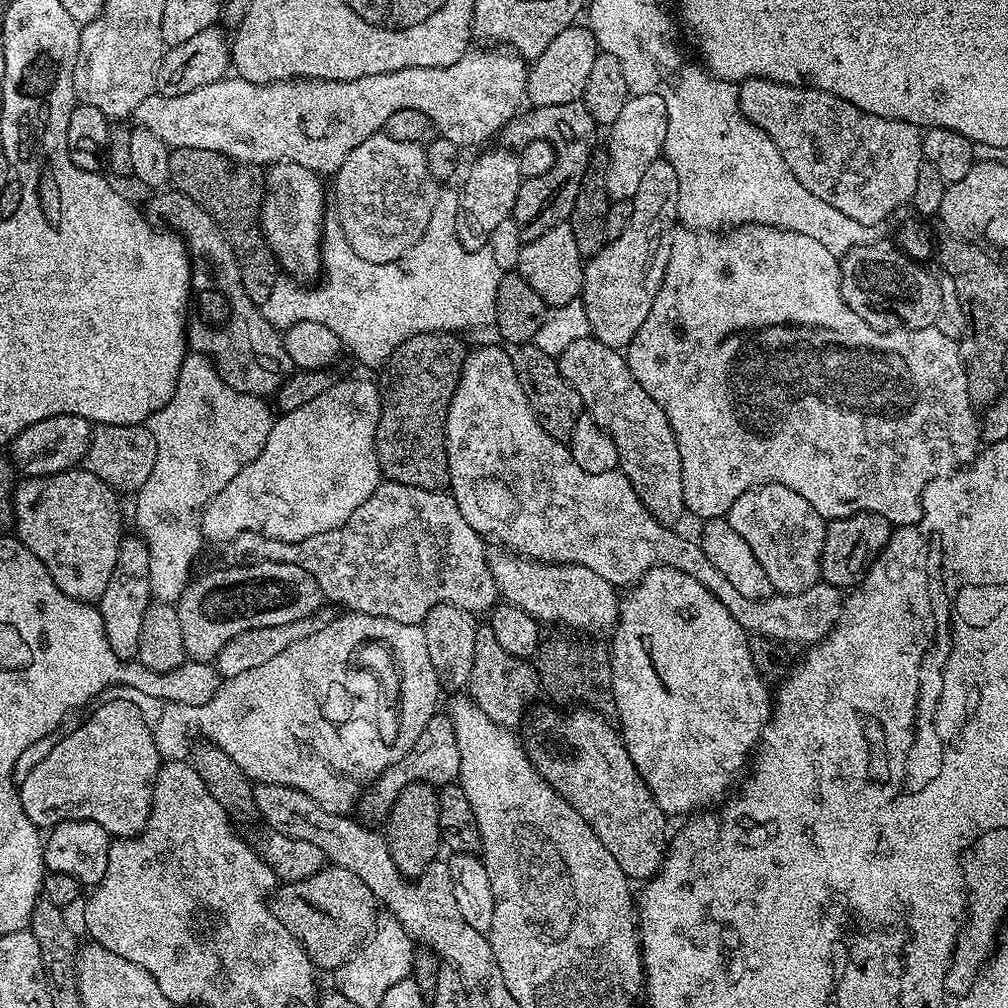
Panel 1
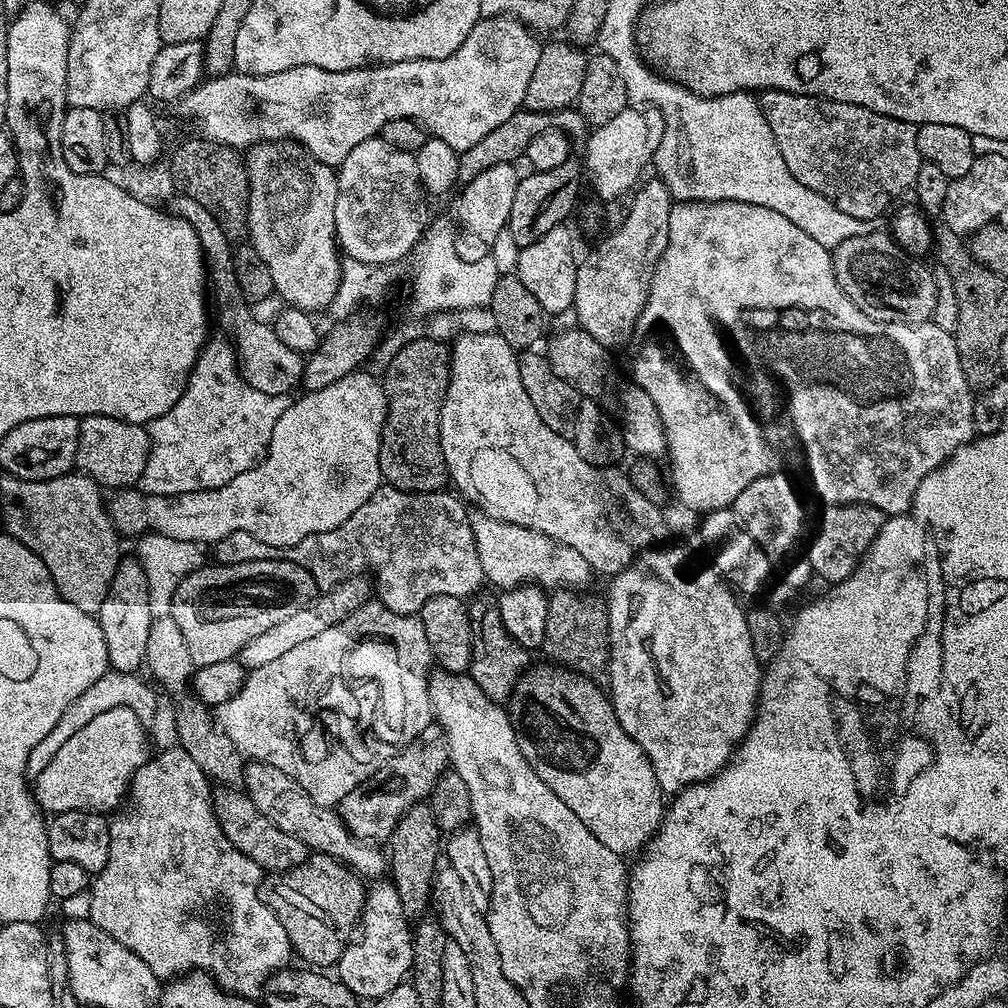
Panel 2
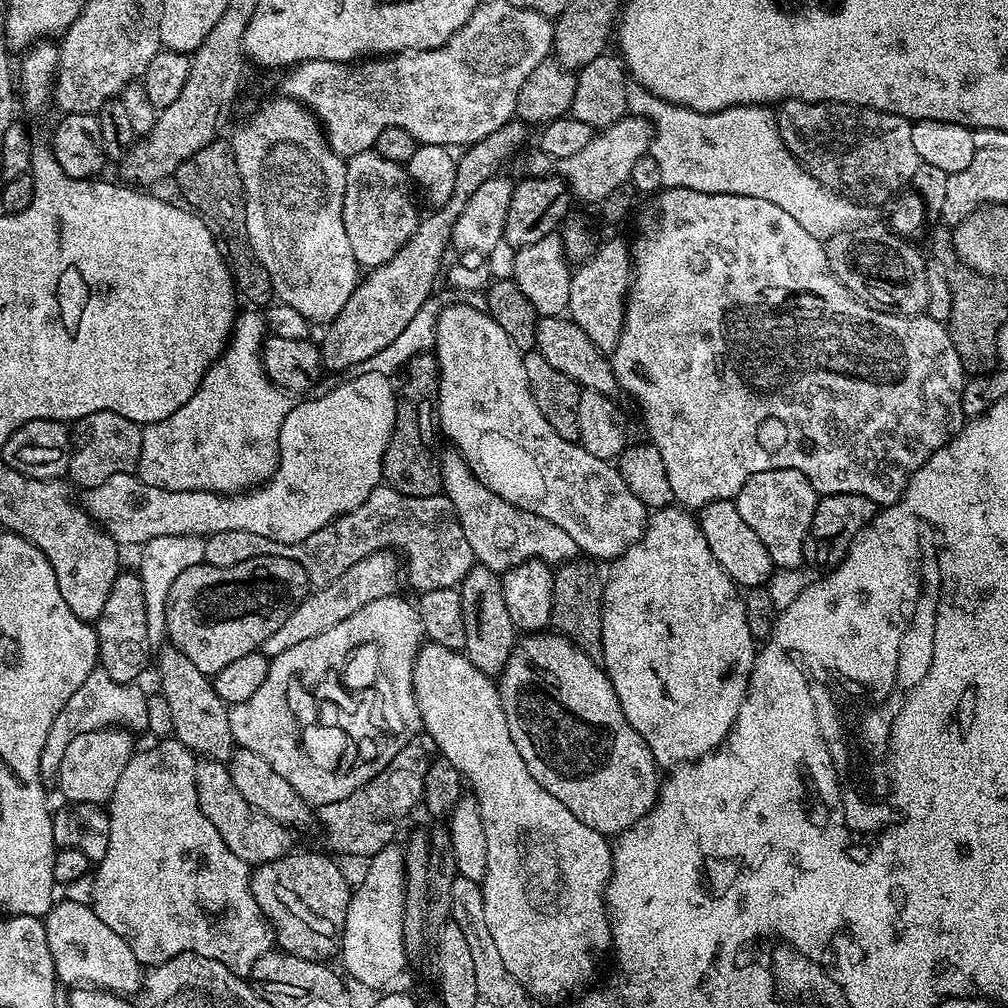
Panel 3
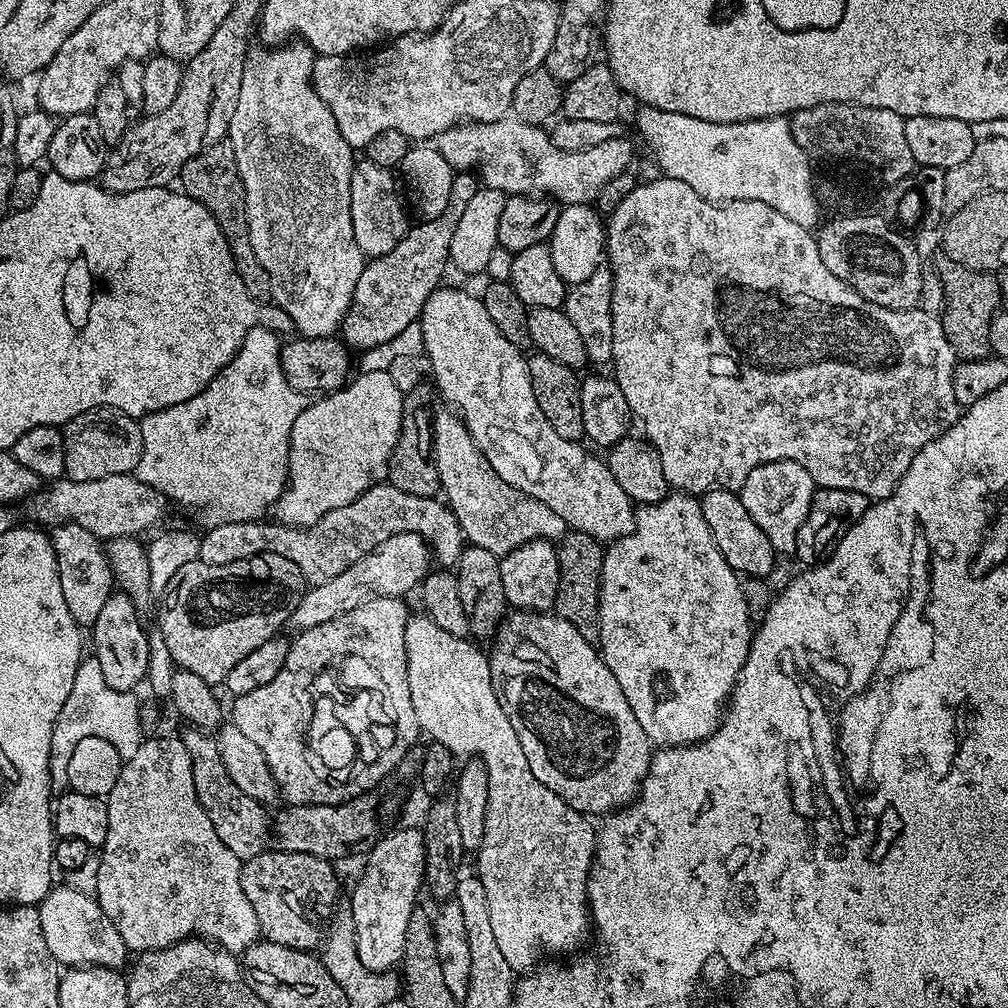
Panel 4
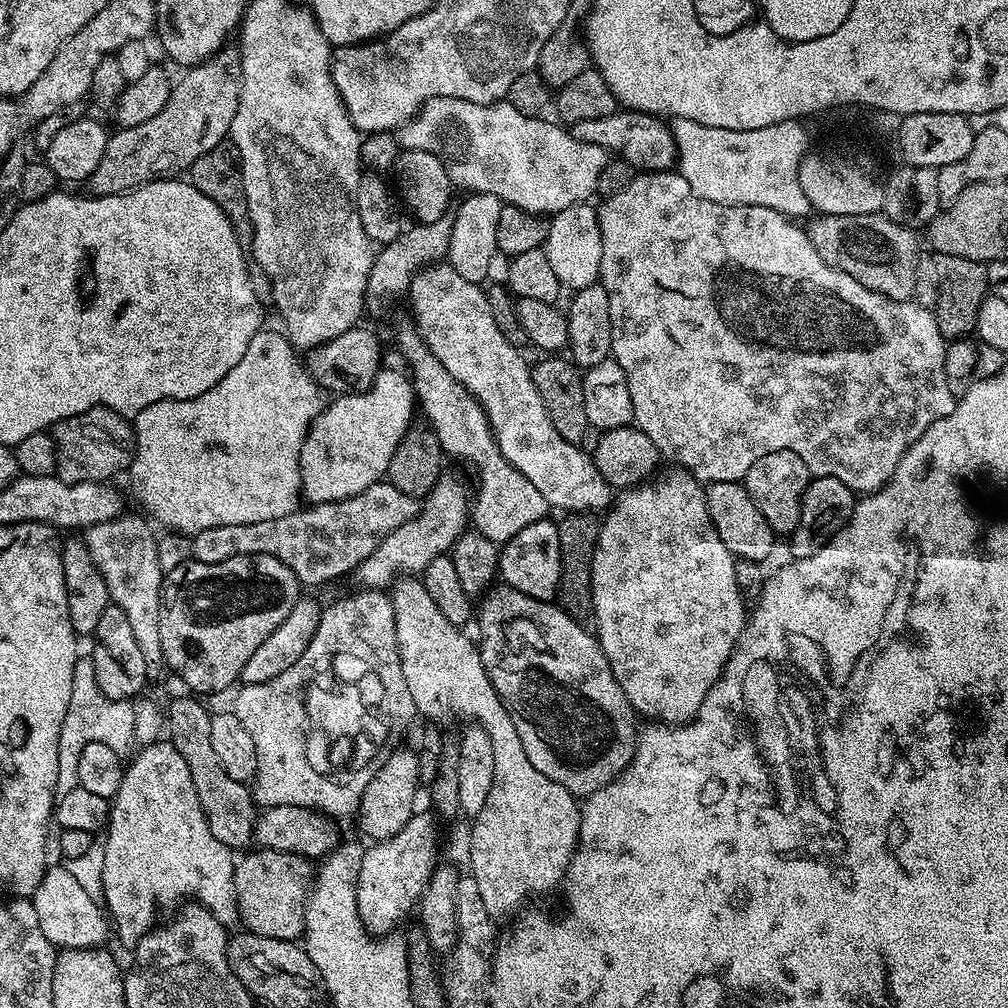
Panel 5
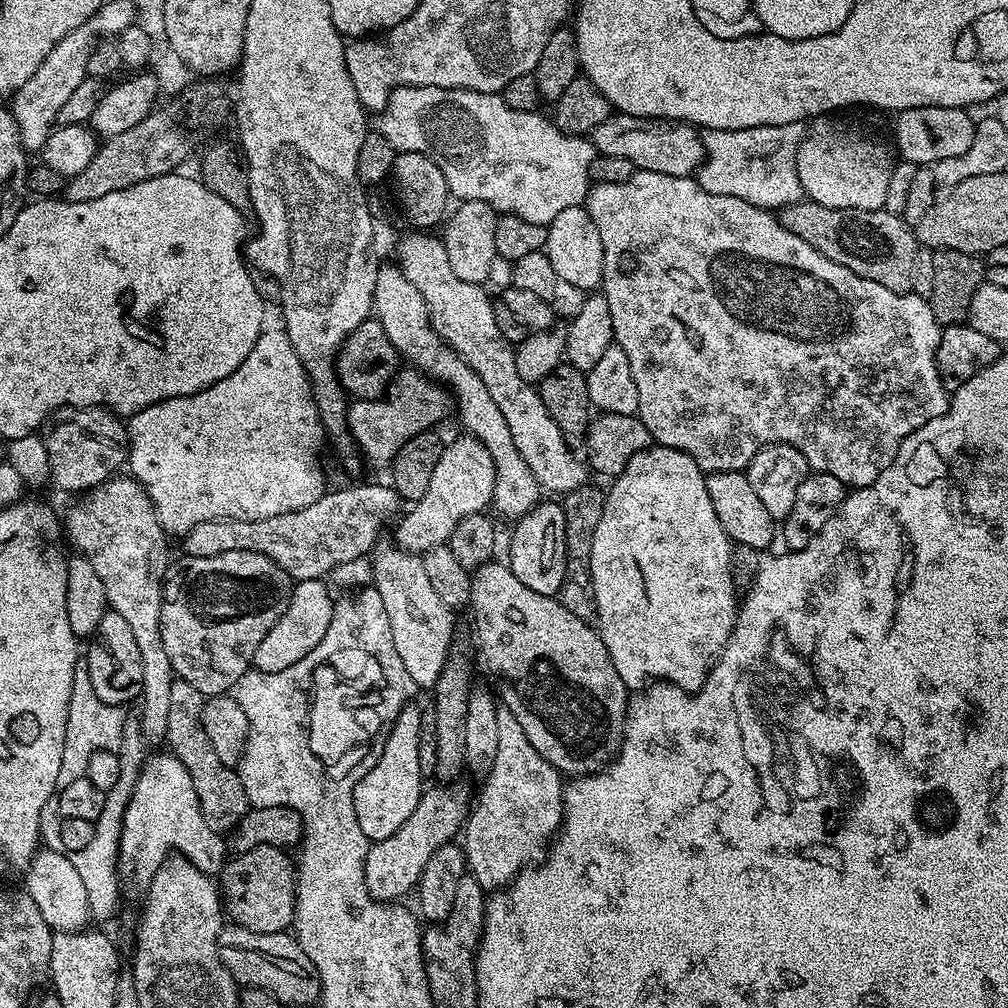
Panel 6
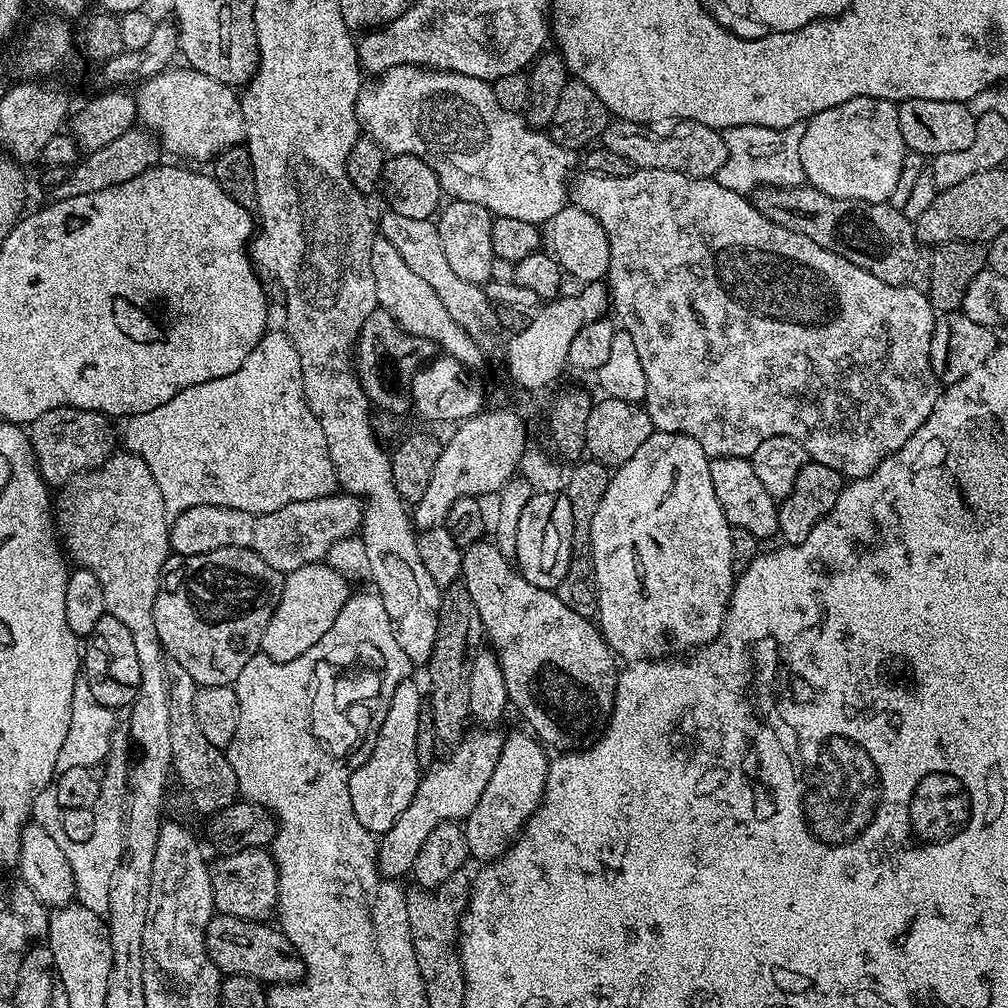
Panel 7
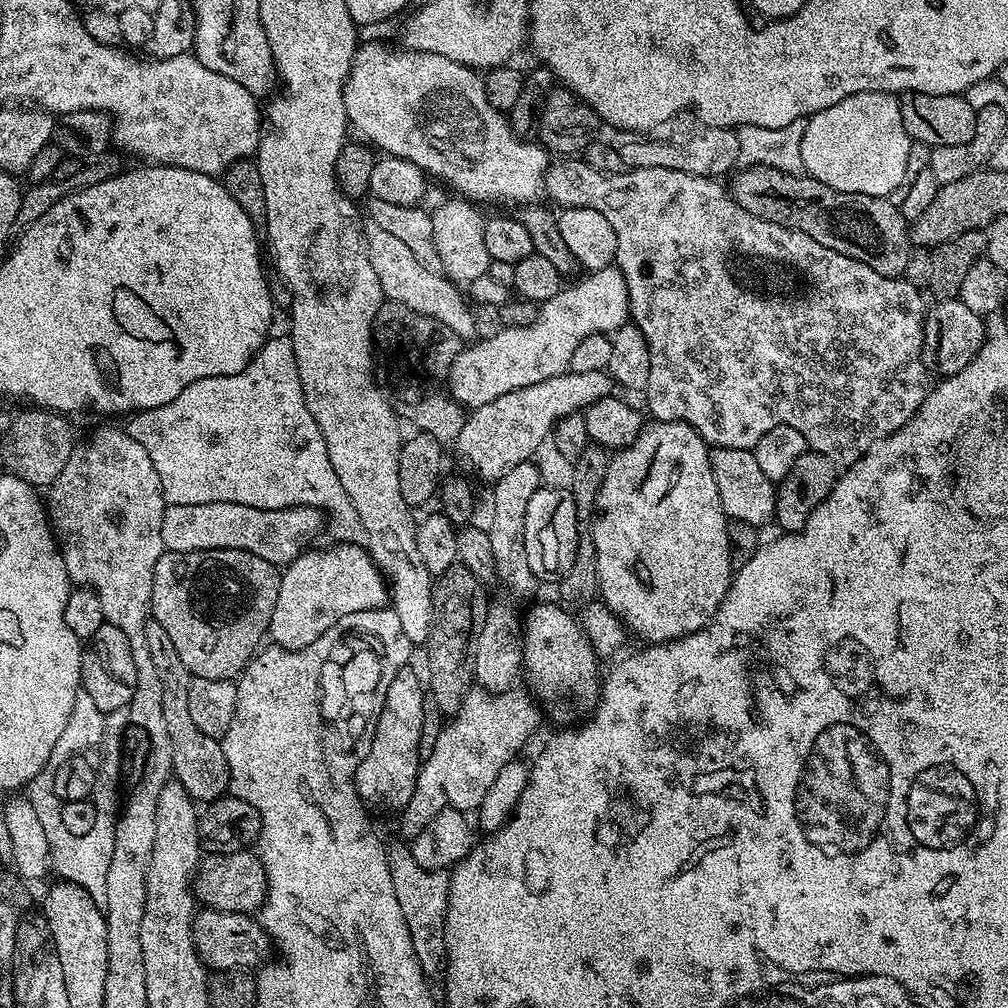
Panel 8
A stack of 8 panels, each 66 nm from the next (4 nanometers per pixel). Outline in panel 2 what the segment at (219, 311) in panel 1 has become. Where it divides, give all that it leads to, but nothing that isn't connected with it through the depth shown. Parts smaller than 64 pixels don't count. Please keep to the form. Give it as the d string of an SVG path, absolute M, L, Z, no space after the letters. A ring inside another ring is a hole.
M183 194L174 195L167 202L166 208L171 215L180 216L186 222L190 222L190 226L194 226L194 234L198 234L198 242L204 251L206 276L210 281L210 300L214 305L214 316L215 319L216 316L220 319L221 326L229 332L227 335L238 357L240 375L244 377L246 383L254 386L254 390L262 390L262 394L288 396L295 393L304 379L305 357L286 346L275 334L272 326L255 319L249 309L248 312L244 309L246 301L240 293L238 278L234 274L232 261L234 248L222 230L222 226L218 226L214 214L210 214L206 206L198 206L194 198Z

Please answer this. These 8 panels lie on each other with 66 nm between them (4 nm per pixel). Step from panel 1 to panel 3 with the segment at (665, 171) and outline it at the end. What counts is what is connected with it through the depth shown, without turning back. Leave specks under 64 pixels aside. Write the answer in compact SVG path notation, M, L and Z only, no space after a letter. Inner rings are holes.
M608 240L604 245L601 243L593 254L573 271L567 315L575 324L582 326L586 338L590 338L590 342L594 342L594 346L598 346L598 350L602 350L605 354L612 353L620 341L624 325L624 306L628 303L628 290L632 287L633 271L629 245L627 243L624 245L620 240Z

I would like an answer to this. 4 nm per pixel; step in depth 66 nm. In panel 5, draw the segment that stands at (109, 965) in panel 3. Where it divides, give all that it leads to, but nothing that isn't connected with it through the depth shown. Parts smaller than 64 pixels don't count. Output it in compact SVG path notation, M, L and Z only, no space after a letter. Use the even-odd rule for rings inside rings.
M51 865L45 871L42 881L33 892L32 901L42 934L46 935L53 947L62 950L101 947L106 942L104 940L108 932L110 936L110 926L101 905L90 898L65 865L54 867Z

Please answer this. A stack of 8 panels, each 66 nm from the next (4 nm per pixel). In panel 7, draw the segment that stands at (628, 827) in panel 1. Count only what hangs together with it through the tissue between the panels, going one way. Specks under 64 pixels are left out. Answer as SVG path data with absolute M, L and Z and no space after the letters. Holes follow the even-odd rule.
M482 539L463 549L463 553L460 571L462 588L470 594L470 602L474 602L474 607L478 609L478 618L482 618L487 643L495 653L505 678L509 705L520 711L521 718L529 724L527 727L531 735L545 749L575 749L579 745L576 743L584 739L587 741L595 728L596 731L603 729L612 715L616 701L617 657L608 647L599 627L589 617L574 614L574 610L570 610L570 606L566 606L555 591L526 582L513 561L499 552L496 543Z

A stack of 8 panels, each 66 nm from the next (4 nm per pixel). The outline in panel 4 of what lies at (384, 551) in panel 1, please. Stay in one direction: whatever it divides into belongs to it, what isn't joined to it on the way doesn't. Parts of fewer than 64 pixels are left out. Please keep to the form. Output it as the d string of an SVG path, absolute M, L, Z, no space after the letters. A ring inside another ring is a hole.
M387 482L366 490L354 502L350 502L350 506L338 506L338 510L330 510L330 514L309 528L289 528L279 522L264 523L263 519L257 519L209 527L200 536L199 560L210 566L226 566L258 554L282 554L282 558L290 558L290 562L302 570L305 581L313 585L330 582L330 578L342 574L346 566L354 566L358 558L370 554L374 546L382 546L382 542L386 542L386 538L394 538L394 534L417 532L427 540L435 563L444 570L455 569L466 546L458 518L454 518L451 508L443 499L406 494L406 490L398 490Z

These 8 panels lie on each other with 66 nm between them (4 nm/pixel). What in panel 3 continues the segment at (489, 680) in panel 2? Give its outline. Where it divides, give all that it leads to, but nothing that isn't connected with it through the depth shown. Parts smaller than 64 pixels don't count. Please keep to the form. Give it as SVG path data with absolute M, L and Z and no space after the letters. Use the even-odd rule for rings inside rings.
M477 563L459 584L458 591L462 598L462 622L466 622L463 651L468 660L474 662L478 670L482 670L482 674L499 677L518 643L518 629L510 618L510 610L506 610L506 594L501 573L490 570L485 564Z

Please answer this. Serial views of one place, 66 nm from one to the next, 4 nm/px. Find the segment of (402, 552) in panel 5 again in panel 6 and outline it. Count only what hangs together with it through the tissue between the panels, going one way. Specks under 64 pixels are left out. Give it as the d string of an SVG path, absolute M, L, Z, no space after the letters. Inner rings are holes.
M460 434L457 440L452 440L449 444L447 441L441 447L438 466L434 466L434 474L430 478L426 494L415 500L409 507L412 509L408 513L405 511L395 521L395 543L404 551L417 554L429 552L439 544L447 544L450 534L454 534L454 526L462 518L475 512L483 513L491 505L495 481L496 467L481 440Z

